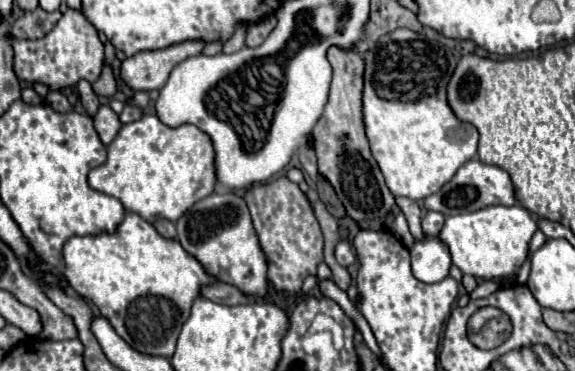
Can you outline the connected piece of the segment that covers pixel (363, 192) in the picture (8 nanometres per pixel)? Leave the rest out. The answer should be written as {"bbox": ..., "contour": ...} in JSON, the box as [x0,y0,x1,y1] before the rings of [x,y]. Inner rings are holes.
{"bbox":[312,49,394,221],"contour":[[[330,49],[328,61],[332,63],[334,77],[324,115],[312,131],[312,145],[318,155],[318,171],[332,183],[348,217],[354,221],[368,221],[384,217],[394,205],[394,195],[384,183],[384,177],[370,153],[368,139],[362,127],[362,73],[364,61],[356,53]]]}

